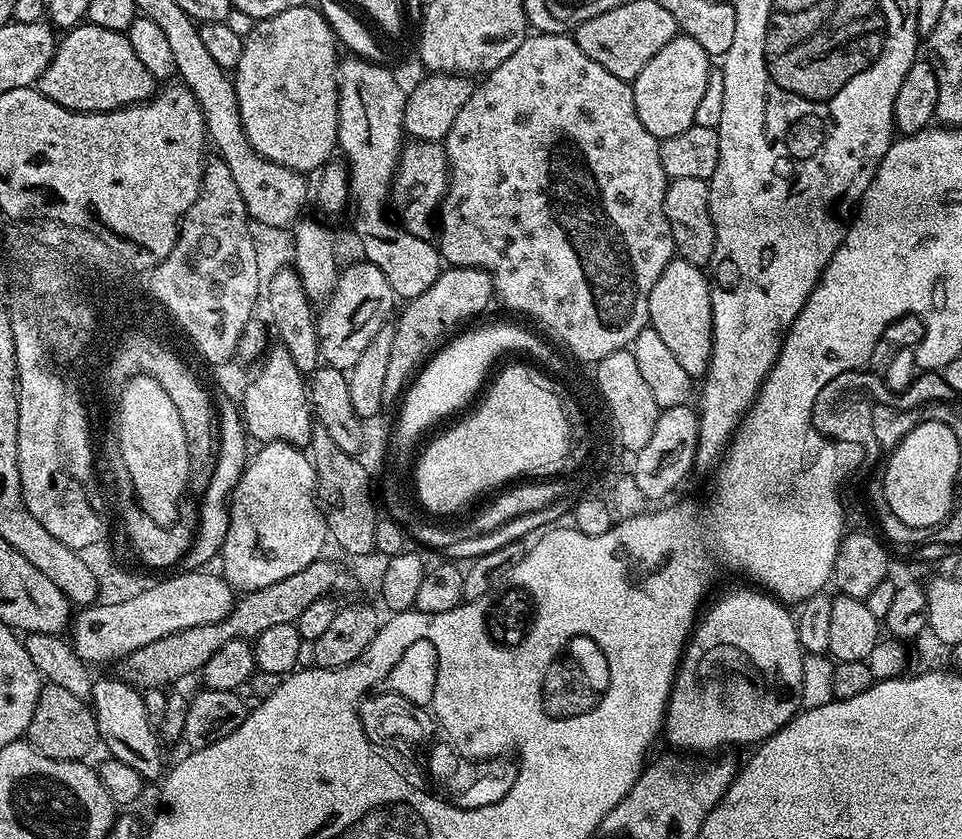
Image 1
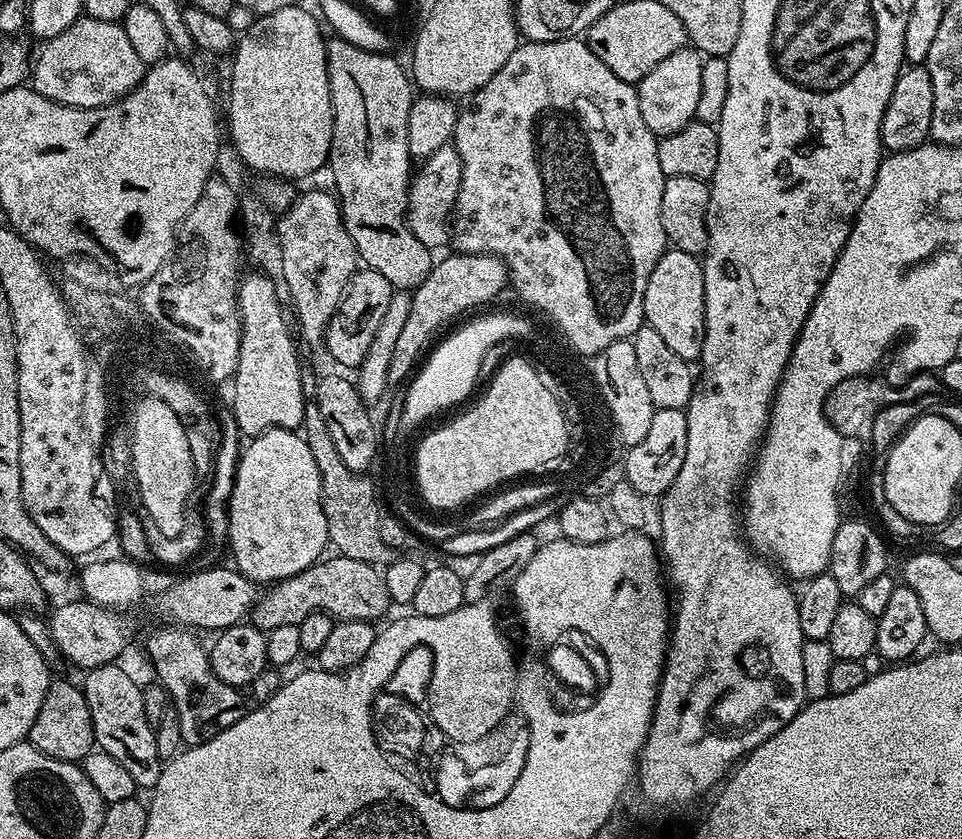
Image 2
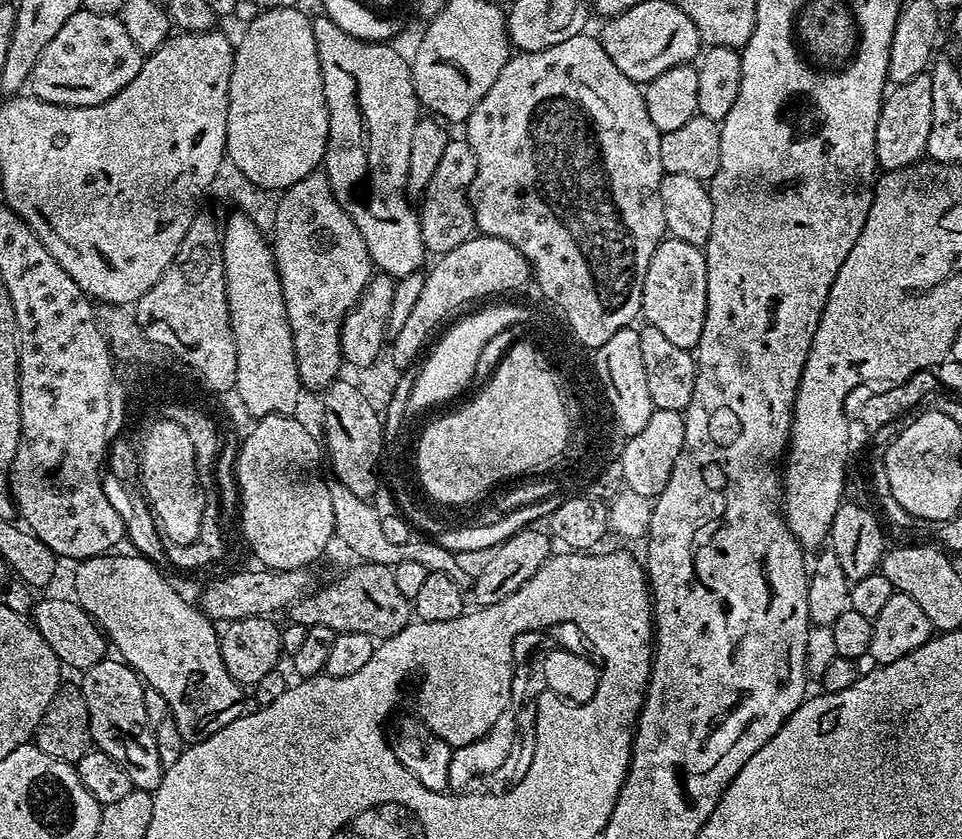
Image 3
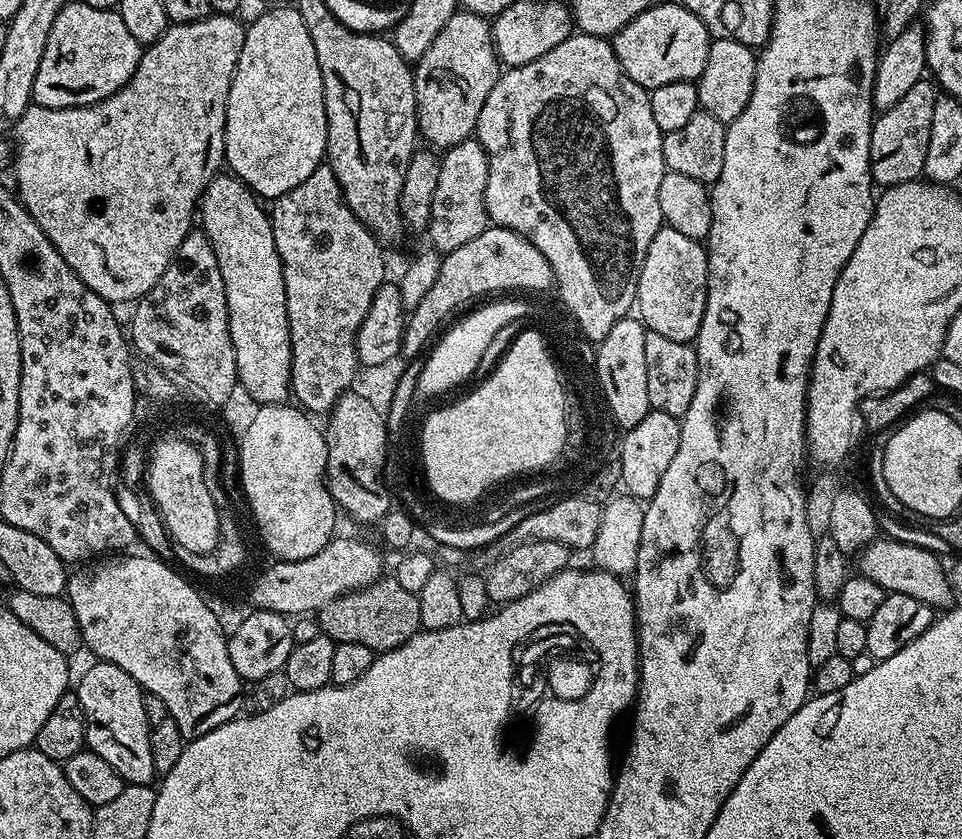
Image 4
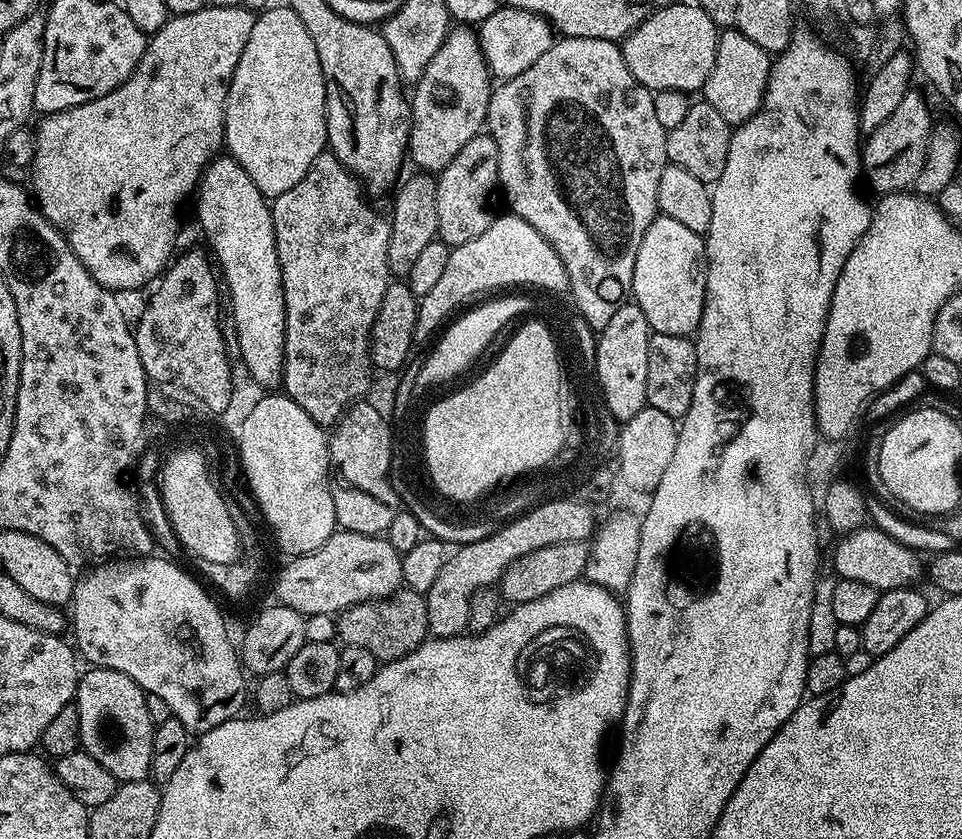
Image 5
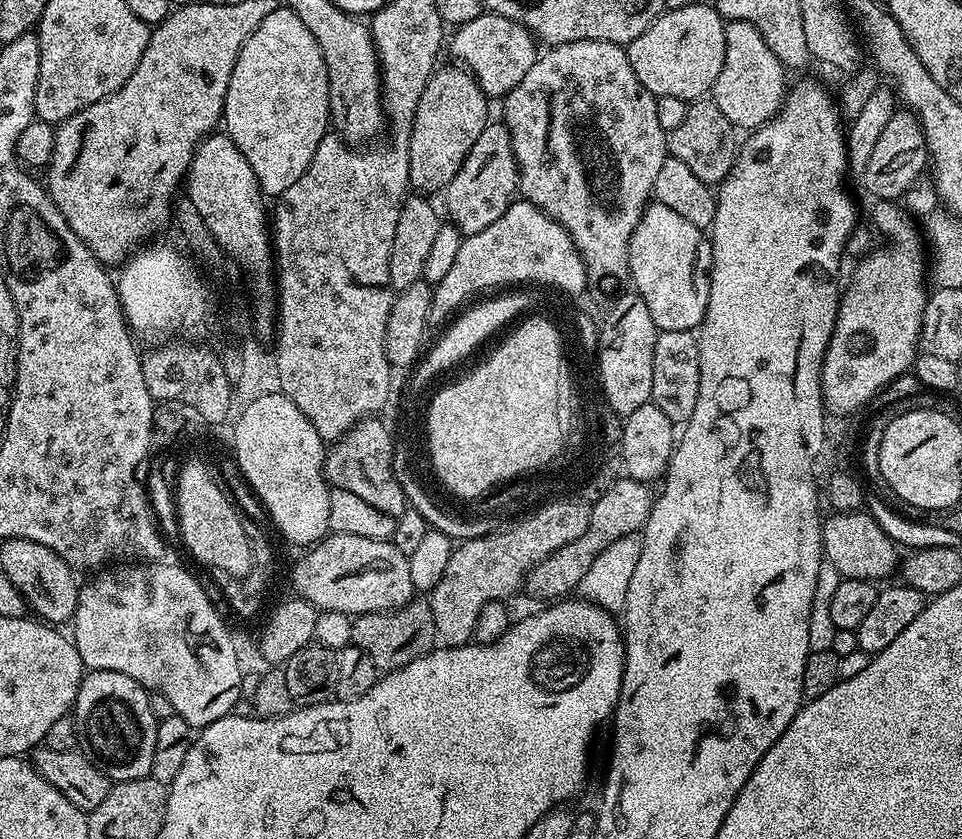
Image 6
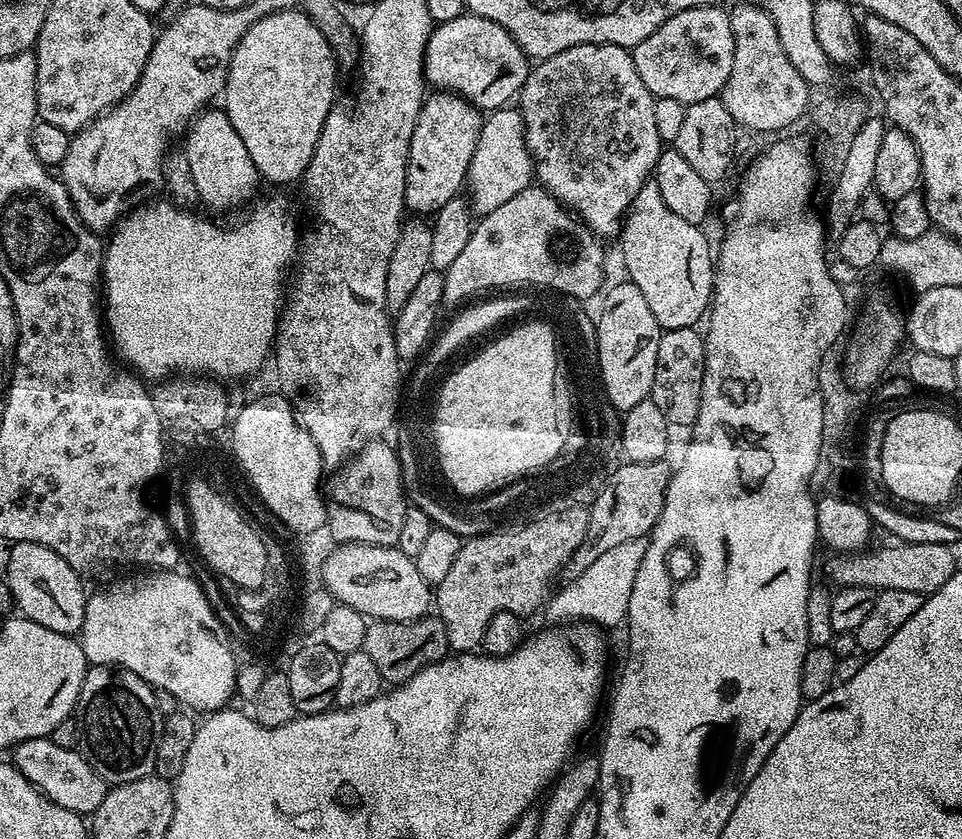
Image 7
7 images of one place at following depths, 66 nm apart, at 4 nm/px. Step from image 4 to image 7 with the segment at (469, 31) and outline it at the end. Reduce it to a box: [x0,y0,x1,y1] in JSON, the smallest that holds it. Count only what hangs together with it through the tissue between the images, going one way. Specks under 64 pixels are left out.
[404,90,484,218]

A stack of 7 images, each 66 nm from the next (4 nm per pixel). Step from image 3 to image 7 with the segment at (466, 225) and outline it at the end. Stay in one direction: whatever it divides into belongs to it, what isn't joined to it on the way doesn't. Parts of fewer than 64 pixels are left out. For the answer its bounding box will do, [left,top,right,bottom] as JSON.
[466,106,534,216]

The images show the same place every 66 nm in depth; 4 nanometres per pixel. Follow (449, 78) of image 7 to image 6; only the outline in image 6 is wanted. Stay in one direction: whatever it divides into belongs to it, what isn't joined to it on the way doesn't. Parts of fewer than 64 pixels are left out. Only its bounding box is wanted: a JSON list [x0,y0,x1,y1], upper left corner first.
[450,11,538,98]

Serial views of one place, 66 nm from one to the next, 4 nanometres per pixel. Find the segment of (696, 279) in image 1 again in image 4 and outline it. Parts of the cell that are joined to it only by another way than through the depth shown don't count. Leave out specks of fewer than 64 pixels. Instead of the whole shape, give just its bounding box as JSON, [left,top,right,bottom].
[635,226,708,344]

